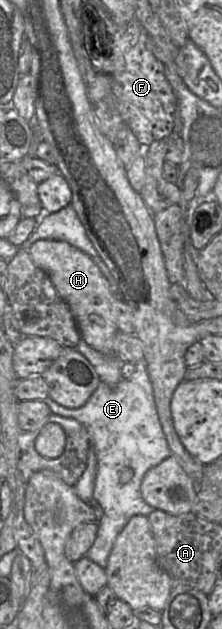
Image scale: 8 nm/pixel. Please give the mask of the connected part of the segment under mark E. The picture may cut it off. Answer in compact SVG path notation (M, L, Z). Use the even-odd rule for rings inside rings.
M145 359L135 364L135 371L129 378L121 379L115 386L99 381L93 394L79 408L66 408L50 397L43 401L52 414L79 421L87 429L90 447L93 446L95 450L97 471L93 497L101 505L104 514L98 523L95 541L85 557L104 569L117 536L130 518L135 515L148 517L156 510L143 500L141 482L149 469L171 455L158 417ZM127 467L134 470L134 476L128 483L121 484L120 472Z

